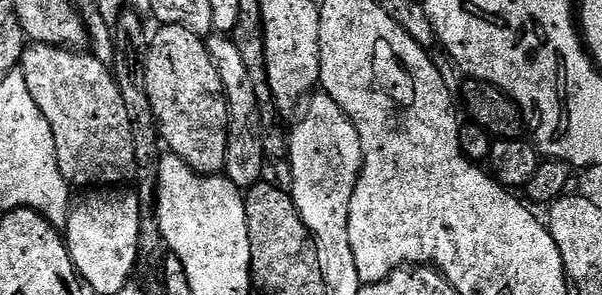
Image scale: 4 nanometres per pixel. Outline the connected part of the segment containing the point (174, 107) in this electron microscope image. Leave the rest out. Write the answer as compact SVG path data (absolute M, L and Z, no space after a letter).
M171 23L159 26L157 29L159 31L155 35L153 32L144 51L144 70L148 81L148 97L152 101L161 142L173 154L179 155L196 173L201 175L223 174L228 153L229 107L226 104L226 95L222 88L217 65L213 57L209 55L209 49L206 48L203 36L192 33L192 29L184 29L184 25L172 25Z

